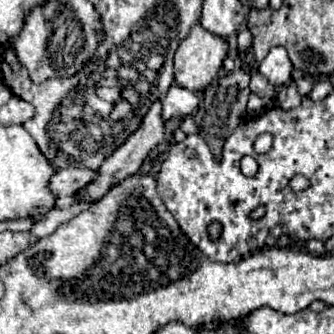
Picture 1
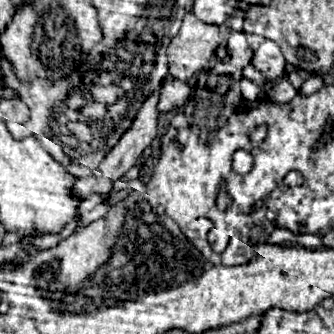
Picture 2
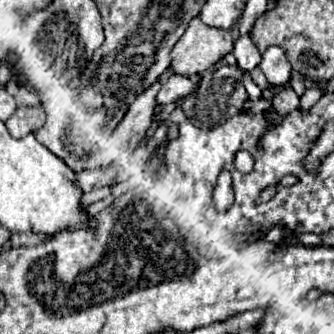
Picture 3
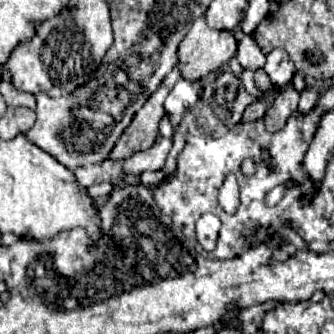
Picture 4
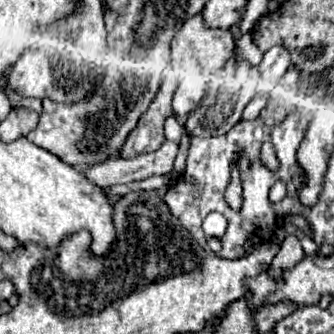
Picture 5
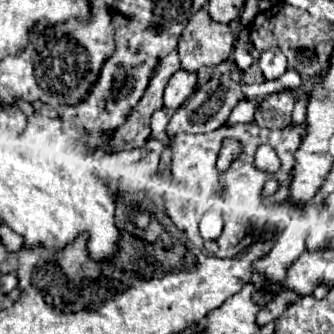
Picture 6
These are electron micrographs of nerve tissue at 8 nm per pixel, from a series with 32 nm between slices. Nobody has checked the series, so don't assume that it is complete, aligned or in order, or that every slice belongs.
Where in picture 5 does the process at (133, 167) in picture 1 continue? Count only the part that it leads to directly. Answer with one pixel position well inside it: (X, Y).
(149, 137)

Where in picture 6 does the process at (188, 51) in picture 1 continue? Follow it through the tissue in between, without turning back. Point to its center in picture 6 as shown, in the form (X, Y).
(203, 42)

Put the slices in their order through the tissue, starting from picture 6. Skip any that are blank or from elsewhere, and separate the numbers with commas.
6, 5, 4, 3, 2, 1

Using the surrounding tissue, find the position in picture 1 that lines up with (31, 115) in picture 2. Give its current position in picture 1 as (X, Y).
(38, 113)

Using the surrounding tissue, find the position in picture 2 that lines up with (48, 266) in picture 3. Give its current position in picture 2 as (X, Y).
(54, 269)

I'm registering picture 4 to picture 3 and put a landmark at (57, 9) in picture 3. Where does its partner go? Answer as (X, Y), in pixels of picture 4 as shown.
(64, 14)

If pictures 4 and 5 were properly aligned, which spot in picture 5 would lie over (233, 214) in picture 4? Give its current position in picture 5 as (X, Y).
(239, 214)

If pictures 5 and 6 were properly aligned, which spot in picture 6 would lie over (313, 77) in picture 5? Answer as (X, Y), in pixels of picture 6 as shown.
(315, 81)

